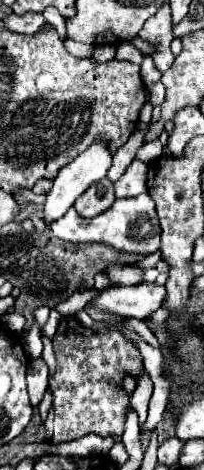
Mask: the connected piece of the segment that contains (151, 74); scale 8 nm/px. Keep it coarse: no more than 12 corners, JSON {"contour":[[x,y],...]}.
{"contour":[[149,55],[141,65],[141,79],[147,87],[161,79]]}

